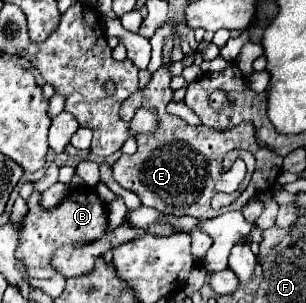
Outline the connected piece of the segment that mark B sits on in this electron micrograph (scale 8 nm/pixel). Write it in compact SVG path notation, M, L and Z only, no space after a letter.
M88 186L78 188L52 210L42 210L38 200L40 200L38 192L34 192L26 200L28 214L18 222L20 240L16 248L16 258L24 262L30 278L50 278L56 274L56 270L50 270L50 254L54 254L54 250L66 244L86 244L102 236L106 228L106 214L104 214L104 202Z

